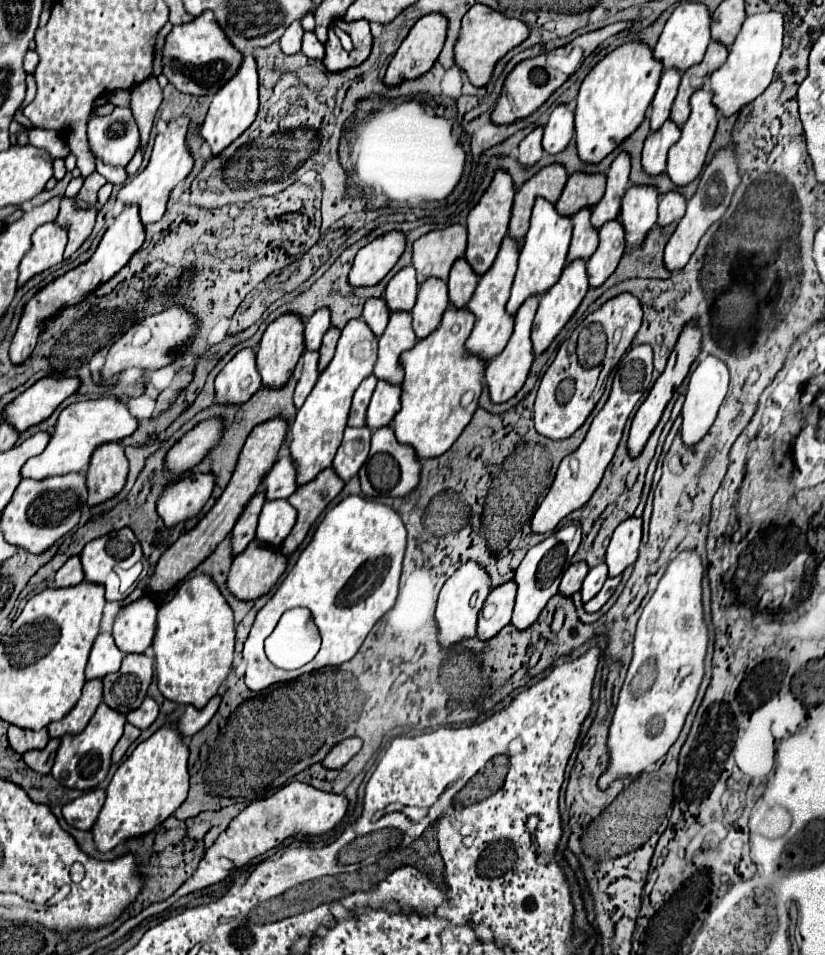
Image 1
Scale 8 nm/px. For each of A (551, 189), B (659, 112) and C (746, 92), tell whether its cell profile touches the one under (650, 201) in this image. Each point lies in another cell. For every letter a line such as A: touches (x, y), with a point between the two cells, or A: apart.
A: apart
B: apart
C: apart

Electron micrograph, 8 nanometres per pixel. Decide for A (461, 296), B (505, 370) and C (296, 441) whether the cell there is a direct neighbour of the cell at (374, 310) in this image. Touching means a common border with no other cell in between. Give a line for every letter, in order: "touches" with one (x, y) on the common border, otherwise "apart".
A: apart
B: apart
C: touches (369, 326)

